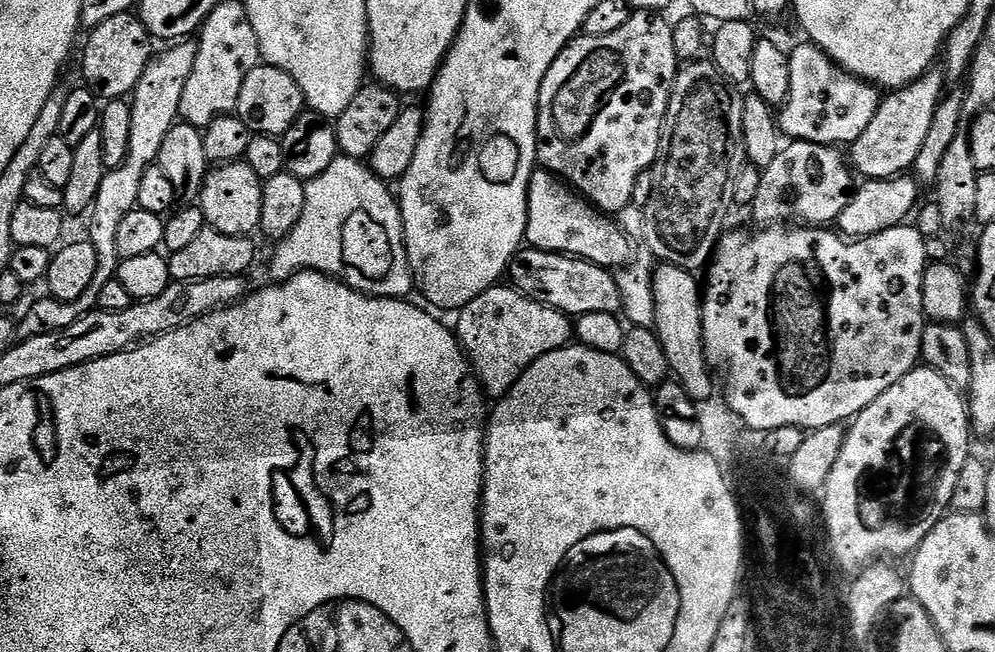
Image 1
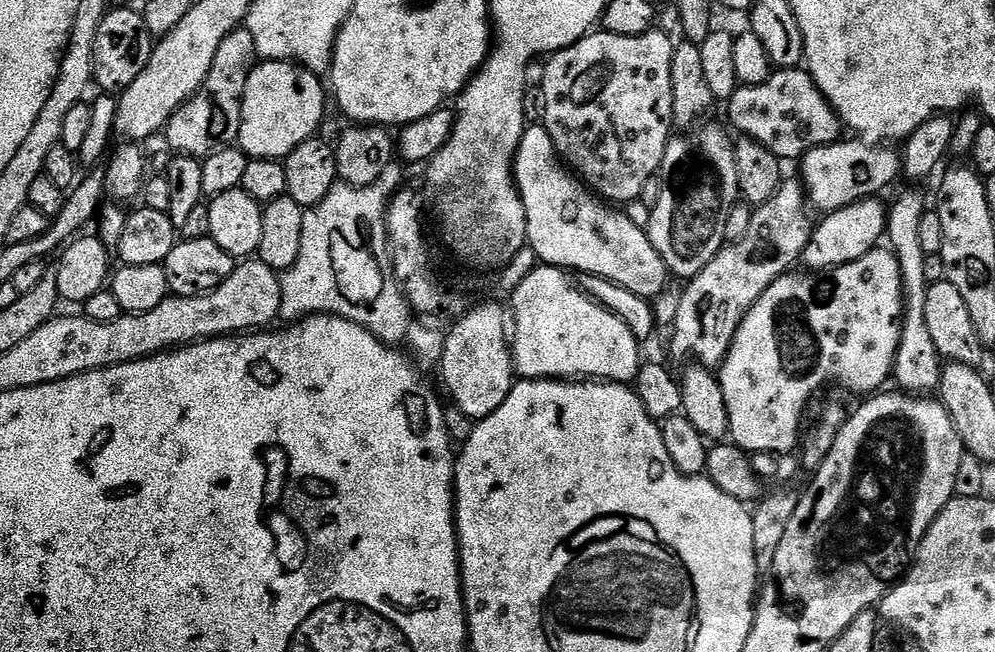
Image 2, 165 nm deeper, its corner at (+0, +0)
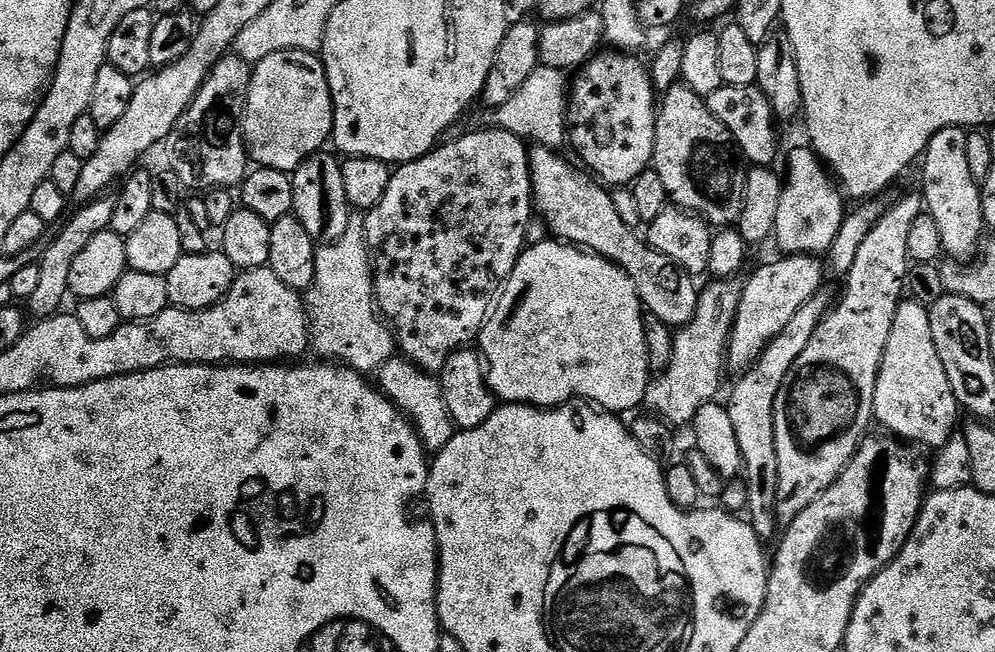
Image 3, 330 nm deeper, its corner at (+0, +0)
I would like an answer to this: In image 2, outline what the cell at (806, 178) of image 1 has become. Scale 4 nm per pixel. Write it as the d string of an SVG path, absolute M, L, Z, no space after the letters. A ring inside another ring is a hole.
M799 179L781 180L774 198L753 211L750 230L746 230L744 237L725 243L719 254L683 285L684 292L679 293L676 326L670 332L672 352L678 359L719 369L748 308L762 298L764 291L779 276L787 276L801 263L814 227L814 220L808 217L808 212L810 205L803 183Z

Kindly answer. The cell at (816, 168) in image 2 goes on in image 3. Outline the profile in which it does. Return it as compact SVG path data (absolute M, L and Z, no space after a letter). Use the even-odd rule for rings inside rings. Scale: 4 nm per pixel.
M811 147L796 148L788 156L788 169L783 169L782 179L782 202L778 205L778 219L774 222L774 244L781 249L781 253L790 256L814 256L819 257L834 246L834 238L838 238L838 230L842 230L842 222L846 215L846 197L837 181L830 175L819 156L812 151Z

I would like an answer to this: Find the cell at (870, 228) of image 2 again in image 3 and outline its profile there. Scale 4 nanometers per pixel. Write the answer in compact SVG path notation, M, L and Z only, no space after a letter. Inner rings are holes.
M784 254L779 258L781 260L776 260L773 264L762 265L748 281L743 281L740 289L738 314L734 318L734 326L728 339L728 355L726 357L727 367L731 371L733 368L736 374L747 372L756 363L758 357L770 346L770 342L774 338L778 338L778 334L782 334L782 330L786 330L786 325L790 323L790 318L794 318L794 314L798 314L798 310L802 306L806 306L806 302L810 302L810 298L821 295L823 288L820 287L824 284L826 268L817 257Z

